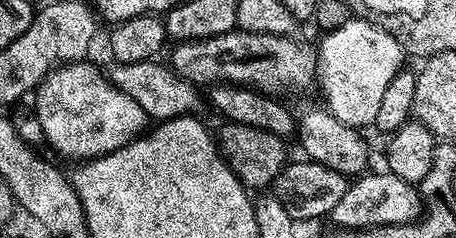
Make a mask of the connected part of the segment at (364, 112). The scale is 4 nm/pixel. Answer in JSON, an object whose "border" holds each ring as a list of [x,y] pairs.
{"border":[[[359,18],[348,20],[346,26],[338,26],[338,30],[325,32],[319,38],[320,44],[316,48],[316,79],[318,89],[324,95],[323,103],[334,114],[334,118],[338,118],[338,122],[346,122],[346,126],[363,129],[364,124],[371,125],[378,114],[378,105],[382,103],[382,94],[386,94],[386,86],[390,86],[390,78],[402,70],[402,49],[399,42],[386,30],[375,28],[368,20]]]}

